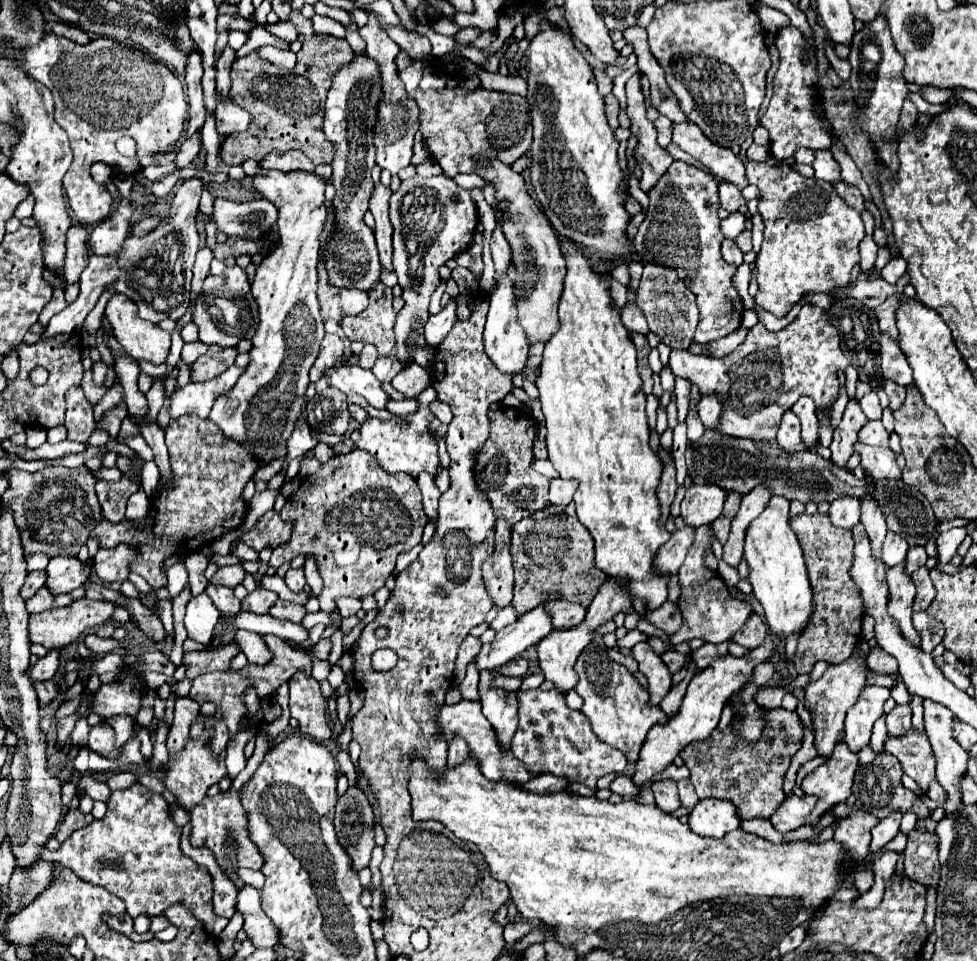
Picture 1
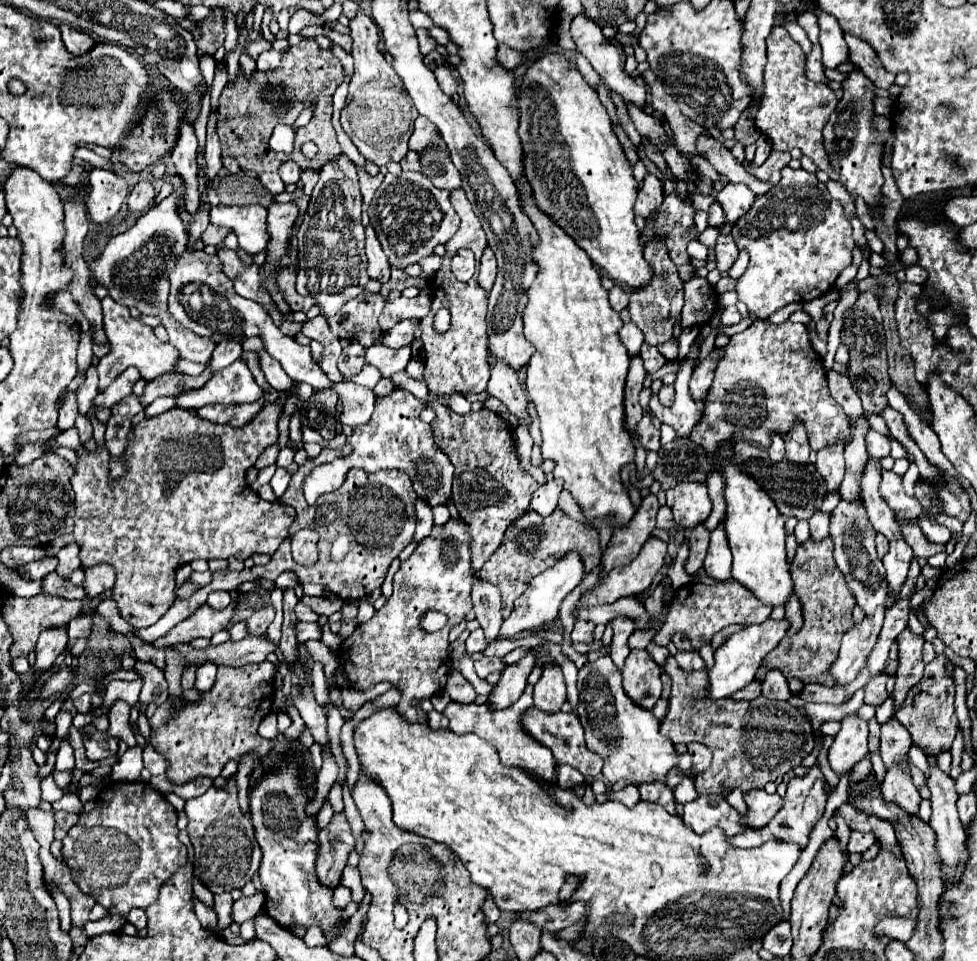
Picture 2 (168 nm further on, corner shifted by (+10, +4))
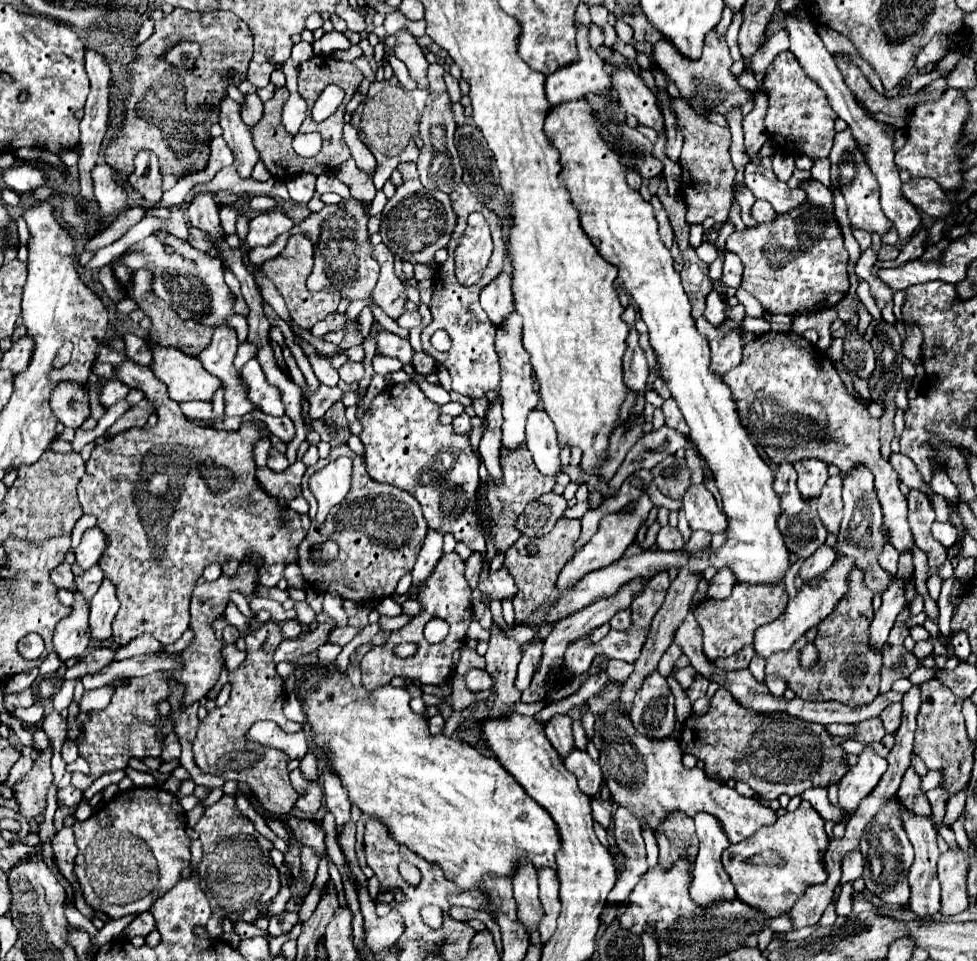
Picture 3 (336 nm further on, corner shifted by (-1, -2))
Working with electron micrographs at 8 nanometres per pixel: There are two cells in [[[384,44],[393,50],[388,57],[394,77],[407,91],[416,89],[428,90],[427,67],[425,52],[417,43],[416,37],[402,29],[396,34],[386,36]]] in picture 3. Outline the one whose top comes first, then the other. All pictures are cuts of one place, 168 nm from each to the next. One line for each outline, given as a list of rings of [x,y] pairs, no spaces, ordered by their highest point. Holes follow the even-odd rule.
[[[402,29],[396,34],[386,36],[383,42],[393,50],[392,52],[399,60],[404,62],[411,78],[417,83],[418,89],[428,90],[427,67],[429,62],[425,59],[425,52],[420,48],[416,37],[407,29]]]
[[[391,53],[387,60],[393,69],[394,77],[396,77],[401,86],[403,86],[407,91],[418,89],[416,85],[417,83],[413,78],[411,78],[411,75],[408,72],[409,69],[402,60],[399,60],[399,58],[395,56],[395,53]]]

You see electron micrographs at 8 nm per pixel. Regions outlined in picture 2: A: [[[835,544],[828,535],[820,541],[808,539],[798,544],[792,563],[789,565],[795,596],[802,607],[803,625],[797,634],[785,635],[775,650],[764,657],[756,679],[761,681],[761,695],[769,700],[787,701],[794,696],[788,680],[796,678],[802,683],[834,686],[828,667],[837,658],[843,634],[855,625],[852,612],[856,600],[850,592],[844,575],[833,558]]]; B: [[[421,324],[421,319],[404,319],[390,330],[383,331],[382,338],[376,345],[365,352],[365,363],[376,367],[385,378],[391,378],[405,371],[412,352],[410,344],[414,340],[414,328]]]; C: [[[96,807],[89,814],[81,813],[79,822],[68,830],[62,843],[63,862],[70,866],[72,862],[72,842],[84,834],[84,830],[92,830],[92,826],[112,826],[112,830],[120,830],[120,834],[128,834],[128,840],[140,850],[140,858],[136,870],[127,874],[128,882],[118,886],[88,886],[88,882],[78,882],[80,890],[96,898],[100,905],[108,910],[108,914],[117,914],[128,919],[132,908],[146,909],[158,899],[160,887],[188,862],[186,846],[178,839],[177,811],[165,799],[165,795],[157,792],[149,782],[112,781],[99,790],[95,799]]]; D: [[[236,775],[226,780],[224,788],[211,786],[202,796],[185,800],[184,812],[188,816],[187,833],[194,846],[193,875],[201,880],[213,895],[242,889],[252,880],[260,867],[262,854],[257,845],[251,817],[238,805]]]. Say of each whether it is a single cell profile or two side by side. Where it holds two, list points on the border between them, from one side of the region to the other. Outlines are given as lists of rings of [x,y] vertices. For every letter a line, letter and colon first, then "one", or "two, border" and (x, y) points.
A: two, border (788, 679), (778, 669), (771, 668), (761, 681)
B: two, border (379, 342), (381, 341), (394, 348), (409, 345)
C: one
D: one

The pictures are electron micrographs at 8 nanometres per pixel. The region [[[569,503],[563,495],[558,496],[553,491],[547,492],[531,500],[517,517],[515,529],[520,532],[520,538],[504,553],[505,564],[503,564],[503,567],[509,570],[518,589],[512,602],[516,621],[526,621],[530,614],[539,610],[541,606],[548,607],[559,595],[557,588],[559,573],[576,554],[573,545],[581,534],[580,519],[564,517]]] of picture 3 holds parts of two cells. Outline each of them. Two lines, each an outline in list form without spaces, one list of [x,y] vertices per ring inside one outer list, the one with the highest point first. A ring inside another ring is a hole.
[[[553,491],[536,497],[519,513],[515,522],[516,531],[528,539],[540,539],[540,536],[549,534],[556,522],[564,517],[569,503],[563,495],[558,496]]]
[[[561,517],[549,534],[540,536],[540,539],[528,539],[527,536],[520,535],[520,538],[504,553],[503,567],[507,567],[518,589],[512,602],[516,621],[526,621],[530,614],[539,610],[541,606],[548,607],[556,600],[559,595],[557,588],[559,573],[576,554],[573,545],[580,534],[580,519]]]

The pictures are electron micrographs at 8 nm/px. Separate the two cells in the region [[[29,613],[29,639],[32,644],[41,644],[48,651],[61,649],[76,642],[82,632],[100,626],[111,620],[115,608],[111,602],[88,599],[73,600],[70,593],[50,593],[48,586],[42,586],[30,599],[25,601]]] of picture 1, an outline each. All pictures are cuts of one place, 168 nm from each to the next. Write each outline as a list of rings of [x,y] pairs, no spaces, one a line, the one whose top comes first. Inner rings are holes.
[[[42,586],[34,593],[34,596],[25,601],[25,606],[28,613],[37,613],[68,606],[72,601],[70,593],[57,595],[50,593],[48,586]]]
[[[87,597],[73,600],[68,606],[46,610],[44,612],[29,613],[29,639],[32,644],[41,644],[48,651],[61,649],[76,642],[82,632],[100,626],[111,620],[115,611],[111,602],[88,599]]]

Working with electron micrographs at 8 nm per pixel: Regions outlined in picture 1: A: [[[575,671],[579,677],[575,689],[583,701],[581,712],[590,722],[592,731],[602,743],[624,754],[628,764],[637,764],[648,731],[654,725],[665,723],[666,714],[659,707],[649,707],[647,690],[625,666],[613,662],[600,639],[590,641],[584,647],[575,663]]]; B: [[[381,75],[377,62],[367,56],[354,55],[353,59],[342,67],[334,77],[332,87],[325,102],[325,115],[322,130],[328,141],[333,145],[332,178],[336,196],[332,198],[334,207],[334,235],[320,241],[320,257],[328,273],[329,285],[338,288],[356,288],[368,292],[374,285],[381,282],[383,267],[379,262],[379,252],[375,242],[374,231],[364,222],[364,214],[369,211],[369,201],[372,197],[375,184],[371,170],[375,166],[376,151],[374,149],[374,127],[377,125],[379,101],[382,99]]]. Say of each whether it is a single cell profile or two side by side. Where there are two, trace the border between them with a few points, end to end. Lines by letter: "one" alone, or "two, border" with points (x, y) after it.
A: one
B: one

